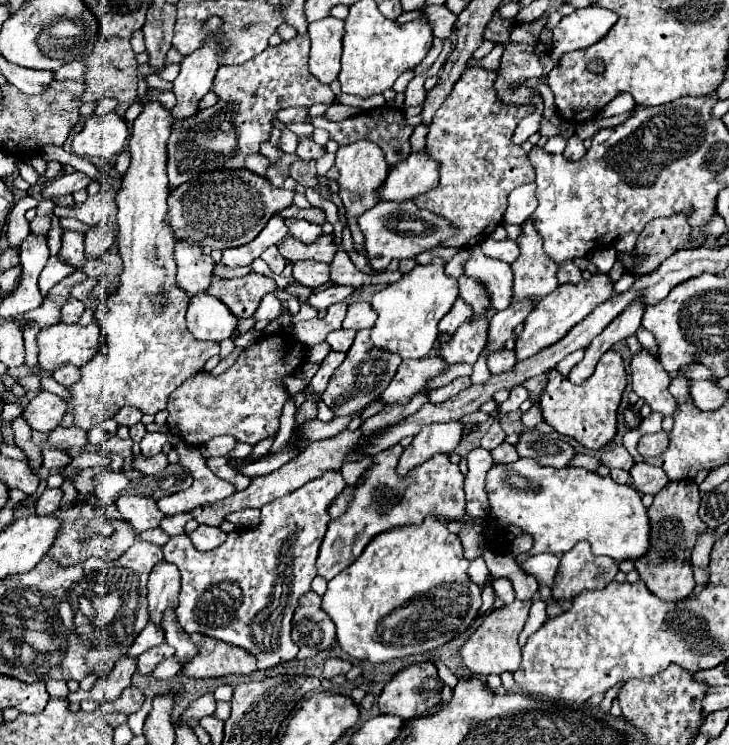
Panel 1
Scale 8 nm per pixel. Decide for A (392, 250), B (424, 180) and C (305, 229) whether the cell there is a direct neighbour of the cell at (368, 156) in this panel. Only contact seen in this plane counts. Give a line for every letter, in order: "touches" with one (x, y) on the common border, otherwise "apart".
A: touches (369, 208)
B: touches (382, 184)
C: apart

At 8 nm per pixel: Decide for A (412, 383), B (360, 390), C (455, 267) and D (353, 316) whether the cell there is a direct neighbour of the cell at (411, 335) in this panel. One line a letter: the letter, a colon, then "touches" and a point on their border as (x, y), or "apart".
A: touches (417, 358)
B: touches (383, 348)
C: touches (448, 274)
D: touches (374, 310)

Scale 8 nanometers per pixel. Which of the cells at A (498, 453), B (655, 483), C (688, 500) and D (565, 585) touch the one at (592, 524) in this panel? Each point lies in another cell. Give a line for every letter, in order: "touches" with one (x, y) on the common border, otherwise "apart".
A: touches (507, 462)
B: touches (635, 489)
C: touches (649, 537)
D: touches (590, 550)

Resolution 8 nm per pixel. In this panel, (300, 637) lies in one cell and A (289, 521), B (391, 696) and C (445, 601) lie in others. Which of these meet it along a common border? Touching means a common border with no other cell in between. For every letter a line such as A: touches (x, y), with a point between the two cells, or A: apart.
A: touches (291, 624)
B: apart
C: touches (330, 618)

